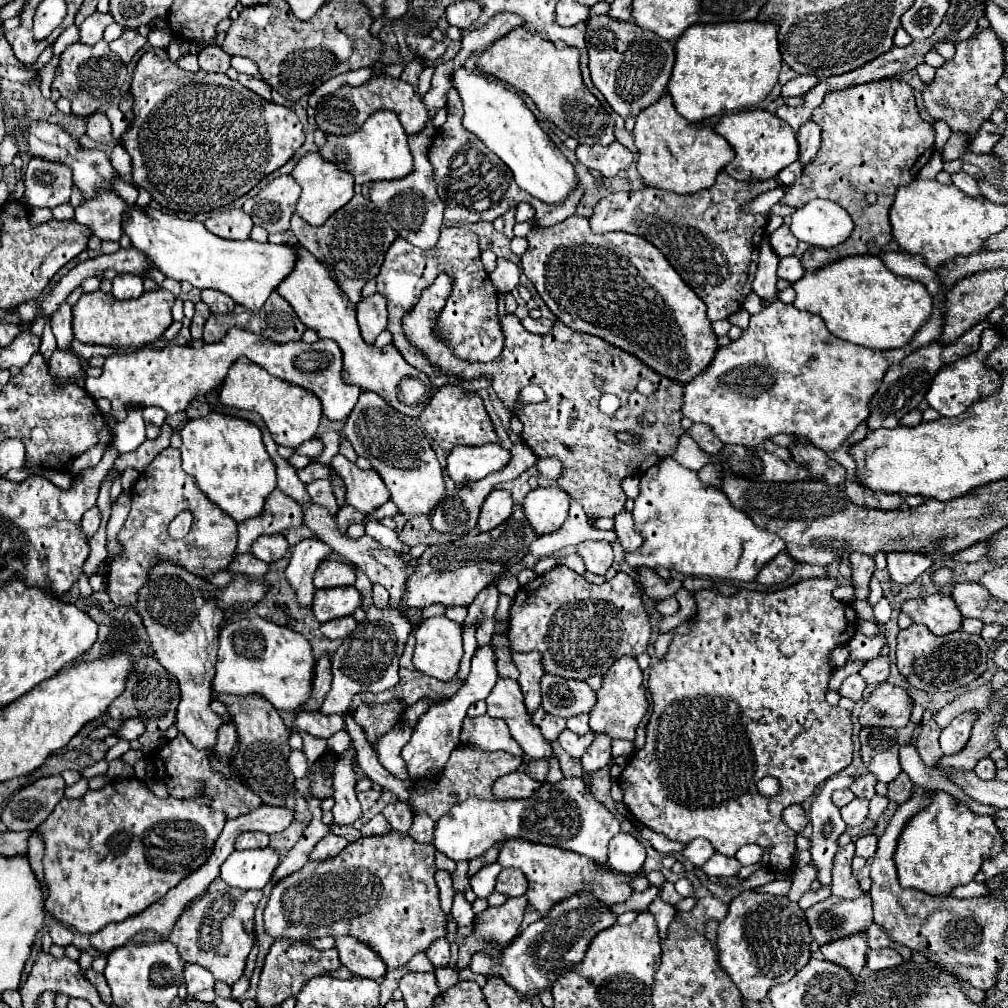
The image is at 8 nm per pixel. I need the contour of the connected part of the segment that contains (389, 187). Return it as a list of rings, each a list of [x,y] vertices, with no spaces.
[[[428,122],[424,134],[408,136],[408,144],[414,154],[414,172],[412,174],[408,174],[402,180],[372,182],[372,188],[370,188],[370,200],[386,214],[388,224],[398,232],[398,236],[402,236],[404,240],[408,240],[410,244],[414,244],[422,250],[430,250],[436,246],[436,242],[440,238],[442,212],[444,212],[444,202],[440,200],[440,196],[436,192],[436,182],[432,178],[432,166],[428,162],[428,146],[430,146],[428,136],[432,132],[434,132],[432,122]]]

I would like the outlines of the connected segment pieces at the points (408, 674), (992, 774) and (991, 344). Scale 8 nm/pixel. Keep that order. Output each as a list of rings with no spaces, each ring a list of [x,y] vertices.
[[[414,636],[408,638],[404,654],[400,656],[400,682],[394,688],[382,692],[382,694],[362,692],[360,694],[362,702],[384,704],[384,702],[390,702],[390,700],[398,698],[398,700],[404,700],[408,706],[412,706],[422,696],[428,696],[432,700],[436,700],[440,696],[450,698],[462,686],[460,678],[454,678],[450,682],[440,682],[440,680],[432,680],[430,676],[418,672],[412,664],[412,652],[414,652]]]
[[[982,758],[982,760],[976,764],[974,772],[976,772],[982,780],[992,780],[992,778],[996,778],[996,766],[994,766],[994,762],[992,762],[990,758]]]
[[[986,328],[982,332],[982,342],[980,342],[980,348],[974,352],[974,354],[968,354],[948,366],[942,366],[938,370],[938,374],[934,376],[932,384],[930,384],[930,390],[926,394],[926,400],[928,404],[940,412],[940,416],[946,416],[946,418],[952,418],[952,416],[960,416],[964,410],[968,410],[976,400],[980,398],[988,398],[988,396],[994,396],[1000,386],[1002,386],[1002,372],[998,370],[992,370],[986,366],[986,360],[990,356],[990,352],[1002,342],[1002,336],[998,330],[994,328]]]

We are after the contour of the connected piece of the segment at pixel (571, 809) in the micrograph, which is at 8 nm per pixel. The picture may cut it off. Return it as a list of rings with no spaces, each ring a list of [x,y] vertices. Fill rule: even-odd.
[[[568,776],[556,784],[542,782],[532,798],[468,798],[466,802],[452,806],[436,824],[434,848],[452,860],[472,860],[482,856],[494,844],[504,844],[510,838],[522,838],[528,842],[572,850],[606,864],[608,840],[618,832],[620,824],[616,816],[592,794],[590,786],[582,778]]]

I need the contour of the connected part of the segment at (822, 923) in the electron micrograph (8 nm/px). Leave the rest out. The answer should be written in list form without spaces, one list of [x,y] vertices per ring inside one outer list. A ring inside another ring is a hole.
[[[830,896],[806,910],[806,920],[814,940],[822,946],[826,942],[866,930],[872,922],[870,896],[856,900],[840,900]]]

